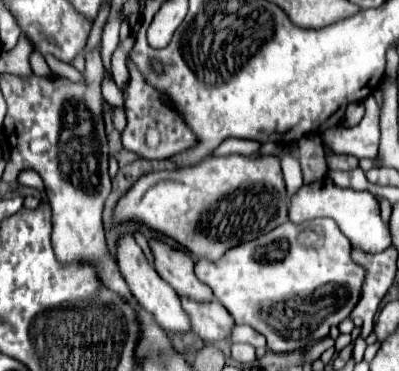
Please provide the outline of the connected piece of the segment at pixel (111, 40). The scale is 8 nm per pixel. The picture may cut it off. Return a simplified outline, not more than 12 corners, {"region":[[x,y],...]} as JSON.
{"region":[[121,21],[103,29],[103,63],[107,69],[119,45]]}

